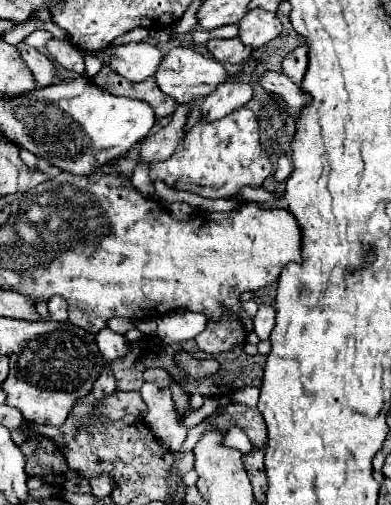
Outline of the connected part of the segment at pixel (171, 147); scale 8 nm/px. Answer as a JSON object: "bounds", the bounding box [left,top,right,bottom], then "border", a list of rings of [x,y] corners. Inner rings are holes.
{"bounds":[141,103,193,163],"border":[[[187,103],[177,105],[175,113],[171,115],[171,121],[143,141],[141,161],[153,163],[153,161],[169,159],[173,155],[173,151],[177,149],[177,145],[185,137],[185,125],[187,125],[187,117],[189,117],[191,107],[193,105],[187,105]]]}

